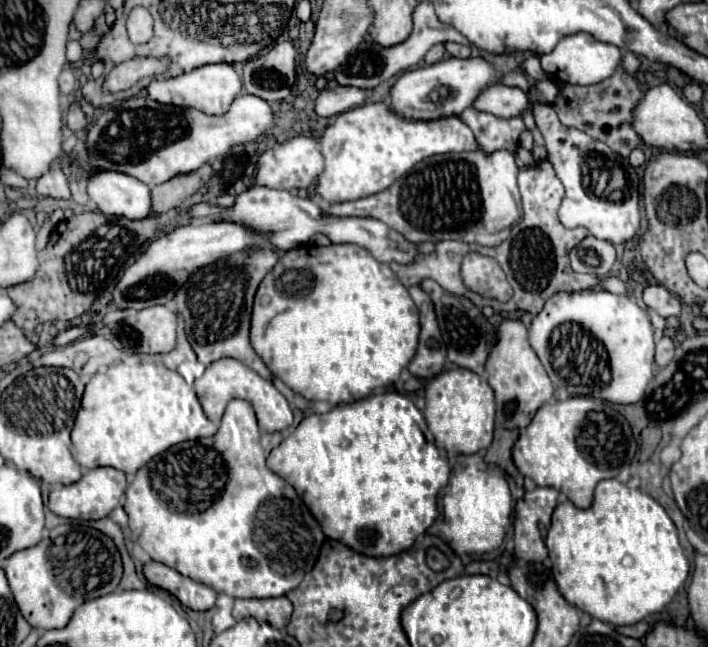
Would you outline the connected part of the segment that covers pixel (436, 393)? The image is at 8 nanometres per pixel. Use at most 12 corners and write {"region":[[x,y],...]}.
{"region":[[469,369],[425,387],[435,445],[473,455],[491,445],[495,397]]}

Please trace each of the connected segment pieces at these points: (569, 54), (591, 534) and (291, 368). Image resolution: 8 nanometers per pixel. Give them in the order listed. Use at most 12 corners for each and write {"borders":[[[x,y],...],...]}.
{"borders":[[[589,33],[563,37],[541,67],[571,85],[599,83],[621,49]],[[617,479],[549,529],[561,595],[633,625],[690,564],[665,509]],[[359,245],[287,251],[251,345],[295,393],[395,383],[419,313]]]}

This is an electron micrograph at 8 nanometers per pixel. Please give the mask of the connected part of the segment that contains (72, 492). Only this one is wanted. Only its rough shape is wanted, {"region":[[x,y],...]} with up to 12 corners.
{"region":[[95,467],[49,493],[69,519],[103,519],[121,501],[125,473]]}

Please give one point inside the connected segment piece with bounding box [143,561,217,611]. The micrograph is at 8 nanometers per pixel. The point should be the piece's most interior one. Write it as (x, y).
(199, 597)

